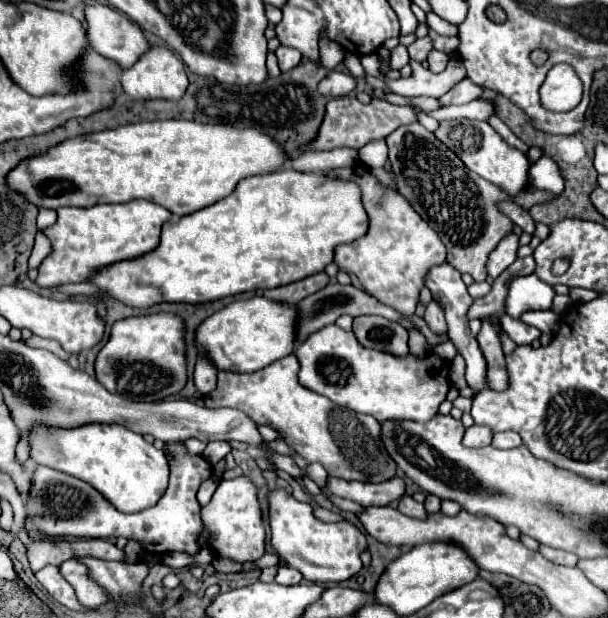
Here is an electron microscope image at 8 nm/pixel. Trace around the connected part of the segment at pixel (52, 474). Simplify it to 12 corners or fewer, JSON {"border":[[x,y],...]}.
{"border":[[164,443],[168,491],[120,513],[86,481],[38,465],[26,523],[48,537],[126,537],[196,553],[196,491],[212,465]]}

